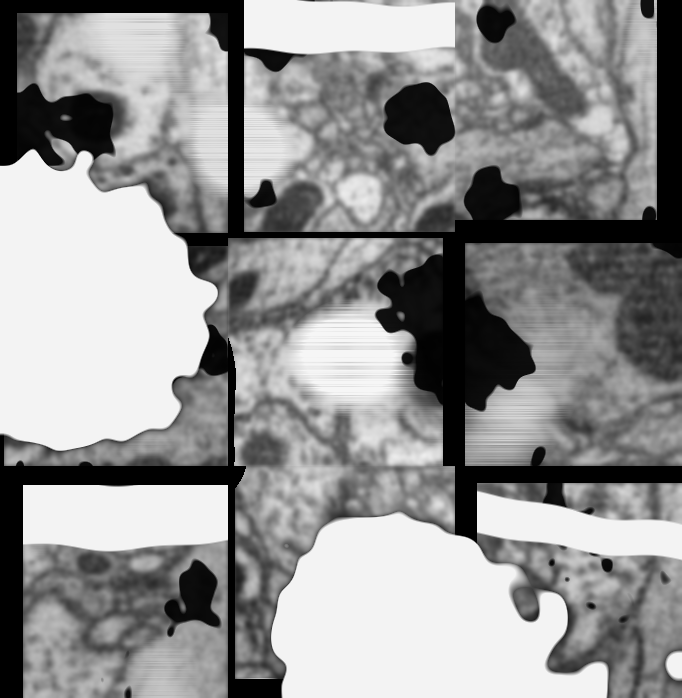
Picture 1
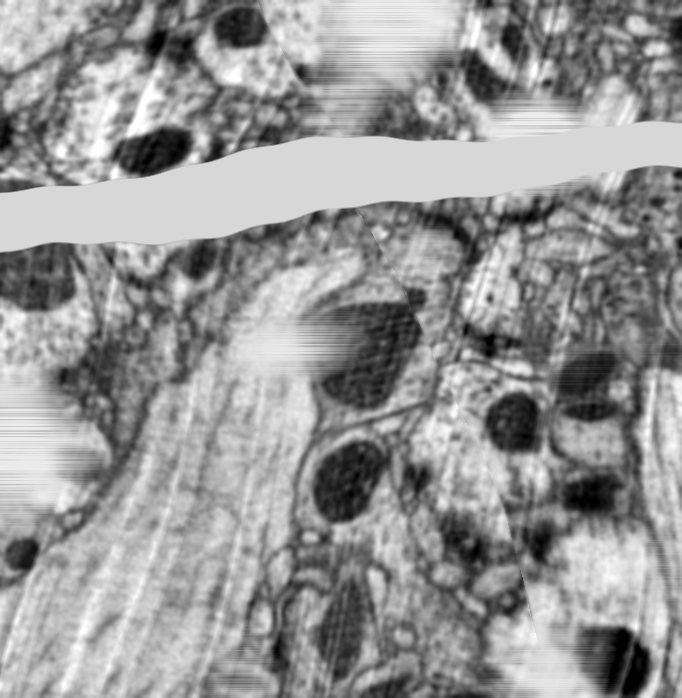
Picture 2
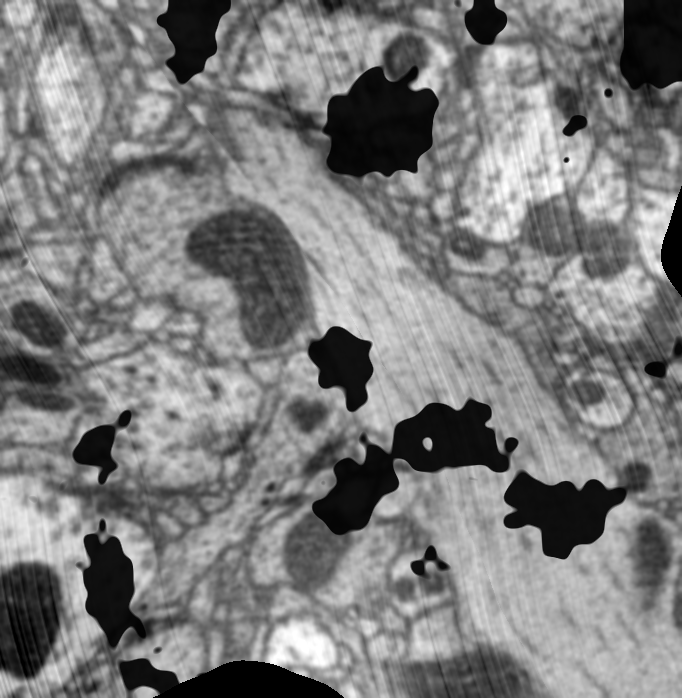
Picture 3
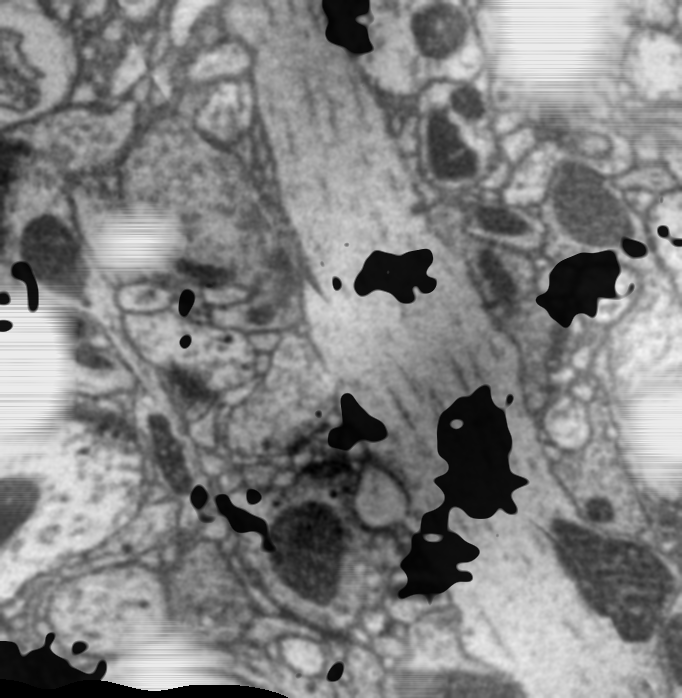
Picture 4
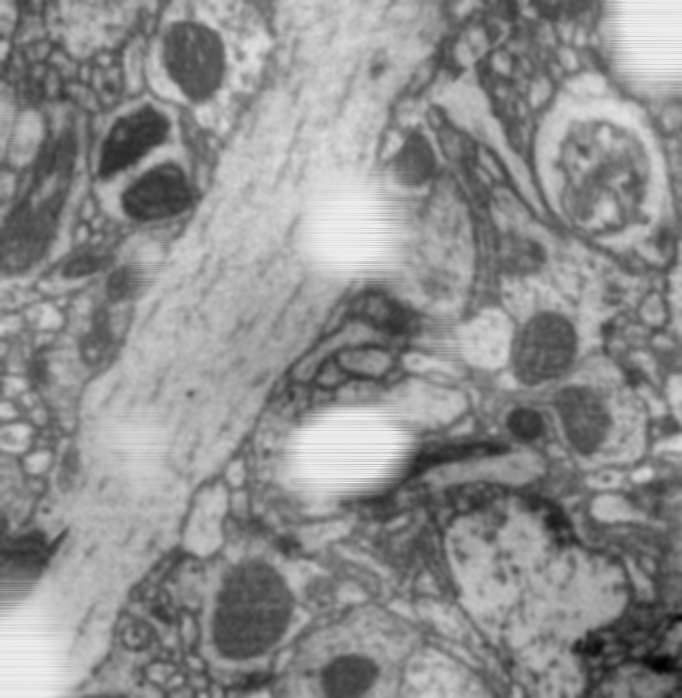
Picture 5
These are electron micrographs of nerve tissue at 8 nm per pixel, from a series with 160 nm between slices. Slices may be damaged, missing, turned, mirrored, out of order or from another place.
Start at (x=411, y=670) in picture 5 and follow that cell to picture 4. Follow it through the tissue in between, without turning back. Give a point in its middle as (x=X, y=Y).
(x=106, y=613)

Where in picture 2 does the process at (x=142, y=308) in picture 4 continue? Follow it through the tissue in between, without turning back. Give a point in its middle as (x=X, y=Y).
(x=518, y=367)

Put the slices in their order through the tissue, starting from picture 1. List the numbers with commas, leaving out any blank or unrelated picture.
1, 2, 3, 4, 5

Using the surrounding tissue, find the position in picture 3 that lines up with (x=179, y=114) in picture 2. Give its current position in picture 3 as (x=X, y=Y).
(x=460, y=130)

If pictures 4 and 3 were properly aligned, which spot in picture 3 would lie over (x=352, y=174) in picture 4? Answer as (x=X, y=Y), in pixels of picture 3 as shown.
(x=332, y=214)

